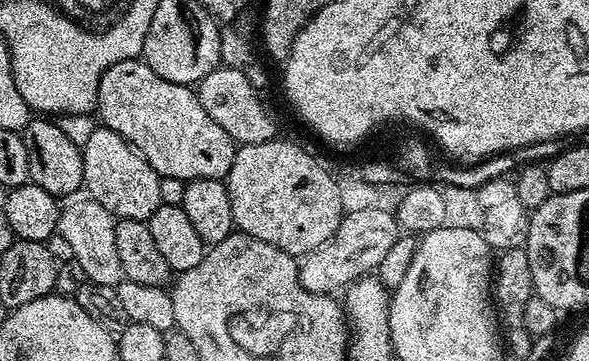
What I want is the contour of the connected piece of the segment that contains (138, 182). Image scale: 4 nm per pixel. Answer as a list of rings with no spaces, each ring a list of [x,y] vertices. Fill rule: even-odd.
[[[96,126],[90,138],[82,145],[84,154],[84,188],[91,199],[96,200],[110,214],[122,220],[147,222],[150,214],[158,210],[160,175],[148,165],[131,144],[127,144],[114,130]]]

